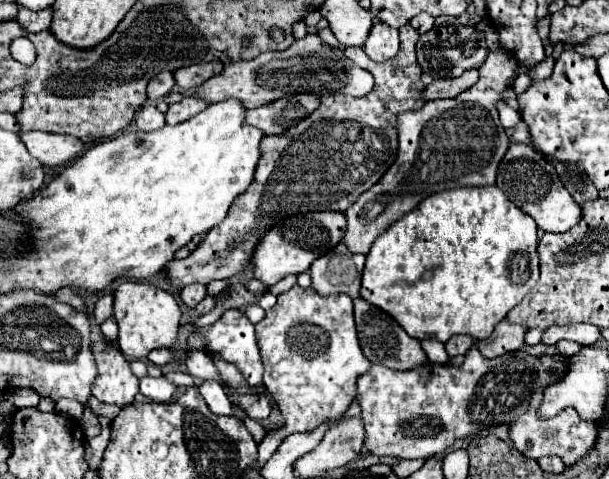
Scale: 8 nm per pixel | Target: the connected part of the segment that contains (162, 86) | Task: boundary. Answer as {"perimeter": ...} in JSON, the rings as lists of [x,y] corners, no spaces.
{"perimeter":[[[160,72],[158,76],[154,76],[148,84],[148,100],[160,100],[166,94],[170,94],[174,90],[174,74],[172,72]]]}

